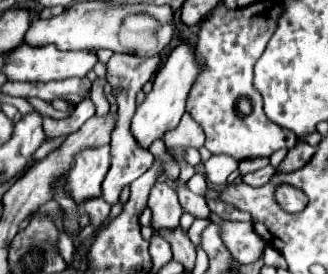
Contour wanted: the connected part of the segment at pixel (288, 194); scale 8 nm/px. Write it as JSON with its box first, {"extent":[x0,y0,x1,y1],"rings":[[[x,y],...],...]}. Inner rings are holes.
{"extent":[277,186,307,212],"rings":[[[279,186],[277,188],[277,202],[281,208],[285,208],[287,212],[299,212],[305,208],[307,200],[305,200],[305,194],[291,188],[291,186]]]}

